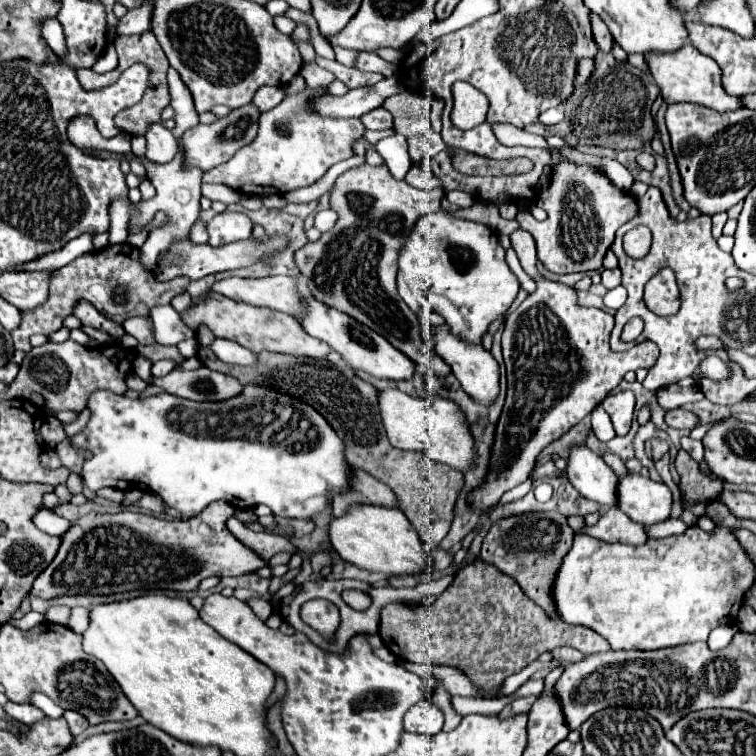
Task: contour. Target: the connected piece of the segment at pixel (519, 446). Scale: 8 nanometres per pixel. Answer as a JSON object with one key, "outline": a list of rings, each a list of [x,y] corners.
{"outline":[[[523,228],[515,230],[511,234],[511,246],[515,248],[525,272],[537,282],[537,290],[529,294],[521,306],[507,316],[505,320],[505,330],[501,338],[503,346],[503,358],[507,366],[507,398],[505,406],[501,410],[497,428],[495,428],[495,438],[493,438],[493,448],[491,448],[491,458],[489,458],[489,470],[481,486],[469,492],[467,504],[473,510],[493,506],[499,502],[499,498],[525,482],[535,468],[535,458],[539,452],[559,436],[563,436],[571,426],[581,422],[587,414],[591,414],[593,408],[597,408],[603,398],[623,380],[625,372],[637,370],[637,368],[647,368],[657,362],[657,344],[653,342],[641,342],[639,346],[627,350],[627,352],[613,352],[609,348],[609,334],[613,330],[613,316],[599,310],[599,308],[589,308],[589,306],[579,306],[577,302],[577,292],[571,286],[565,284],[555,284],[539,276],[535,262],[537,262],[537,248],[535,240],[529,232]]]}

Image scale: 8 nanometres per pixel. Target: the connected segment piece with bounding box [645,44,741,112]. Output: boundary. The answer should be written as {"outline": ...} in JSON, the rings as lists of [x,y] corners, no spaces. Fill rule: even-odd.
{"outline":[[[685,44],[675,54],[647,54],[647,68],[653,76],[655,84],[661,88],[663,102],[675,104],[675,102],[693,102],[707,108],[713,108],[717,112],[735,110],[741,106],[741,100],[727,94],[721,86],[721,70],[717,62],[713,62],[709,56],[701,54],[695,46]]]}

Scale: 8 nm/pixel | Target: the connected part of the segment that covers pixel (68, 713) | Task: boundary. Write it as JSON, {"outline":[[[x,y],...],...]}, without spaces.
{"outline":[[[65,710],[63,716],[65,716],[65,720],[69,722],[69,728],[71,728],[73,736],[79,736],[79,734],[87,728],[87,720],[83,718],[83,714],[77,714],[77,712],[73,712],[73,710]]]}

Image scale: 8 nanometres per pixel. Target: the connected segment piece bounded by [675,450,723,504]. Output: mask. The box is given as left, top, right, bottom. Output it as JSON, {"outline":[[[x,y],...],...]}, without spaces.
{"outline":[[[679,450],[675,466],[681,476],[679,490],[681,490],[681,496],[687,504],[713,502],[721,496],[723,478],[713,478],[713,476],[703,474],[699,470],[699,462],[695,462],[685,450]]]}

